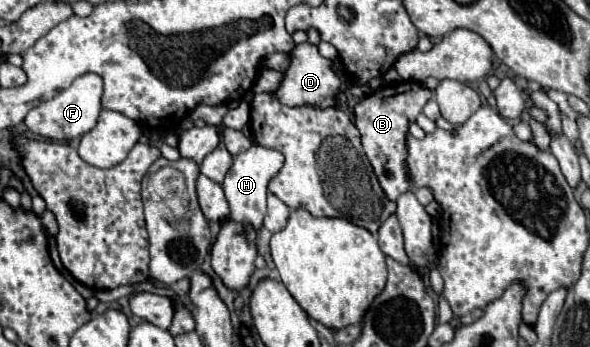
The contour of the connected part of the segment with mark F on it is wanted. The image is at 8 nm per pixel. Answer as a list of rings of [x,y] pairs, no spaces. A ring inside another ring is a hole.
[[[95,73],[81,75],[59,95],[33,107],[25,117],[25,125],[31,133],[41,135],[45,139],[55,139],[55,141],[77,139],[77,137],[89,133],[89,129],[93,129],[93,125],[97,123],[97,117],[101,111],[101,93],[103,93],[103,81],[99,75],[95,75]]]

